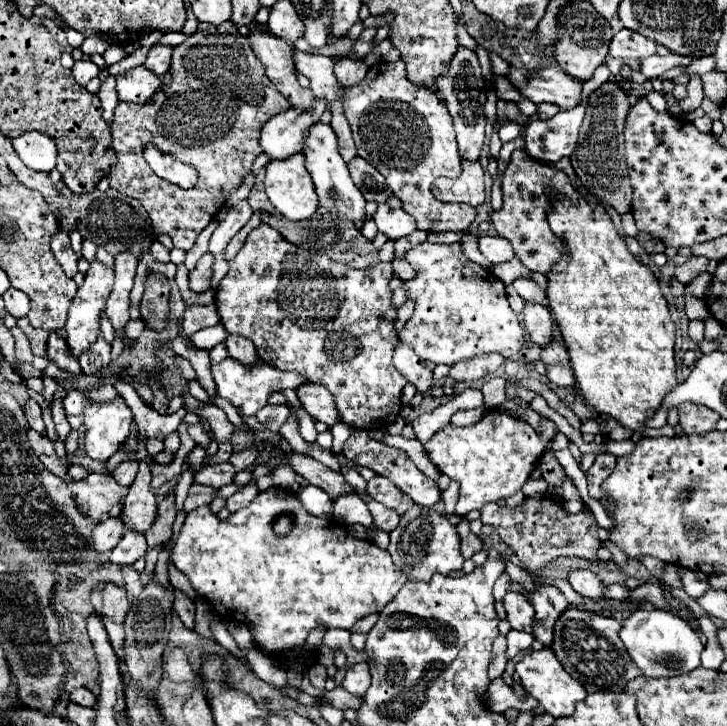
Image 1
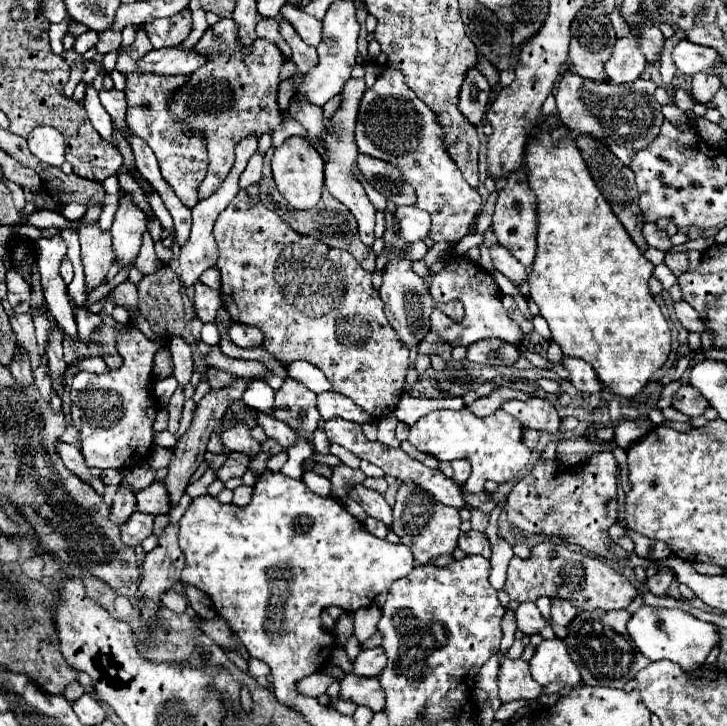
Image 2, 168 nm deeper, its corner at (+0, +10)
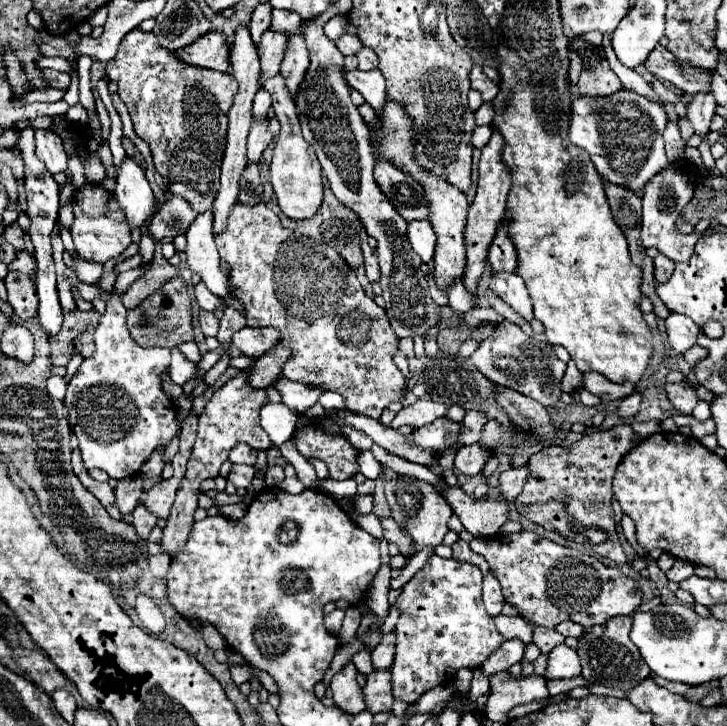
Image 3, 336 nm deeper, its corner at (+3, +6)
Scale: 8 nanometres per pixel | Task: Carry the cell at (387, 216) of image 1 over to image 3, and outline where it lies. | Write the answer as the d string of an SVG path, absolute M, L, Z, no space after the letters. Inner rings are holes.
M408 221L408 233L406 233L410 247L420 255L424 263L430 263L434 257L434 245L436 235L428 221Z

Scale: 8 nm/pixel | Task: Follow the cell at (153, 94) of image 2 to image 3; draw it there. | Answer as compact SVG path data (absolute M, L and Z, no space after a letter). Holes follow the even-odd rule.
M132 29L120 43L118 57L106 65L110 81L118 83L118 95L126 103L134 131L152 151L156 171L174 195L184 197L196 213L212 207L218 195L220 161L226 147L228 109L238 83L230 73L186 65L172 51L162 49L154 33ZM188 99L192 115L188 113Z

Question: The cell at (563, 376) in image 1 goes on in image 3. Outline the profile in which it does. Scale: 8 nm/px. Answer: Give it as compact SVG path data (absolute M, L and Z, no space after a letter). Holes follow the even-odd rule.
M582 373L582 387L586 391L590 391L592 395L596 395L602 403L618 399L618 397L626 397L634 391L632 383L616 385L616 383L608 381L606 377L602 377L600 373Z

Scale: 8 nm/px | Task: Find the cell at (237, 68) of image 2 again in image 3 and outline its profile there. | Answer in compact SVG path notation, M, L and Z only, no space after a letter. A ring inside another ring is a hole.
M268 29L262 35L262 41L256 45L258 47L258 55L260 55L260 63L262 63L262 73L260 73L260 89L264 87L266 77L274 77L280 71L280 63L282 57L286 53L286 33L276 33L272 29Z

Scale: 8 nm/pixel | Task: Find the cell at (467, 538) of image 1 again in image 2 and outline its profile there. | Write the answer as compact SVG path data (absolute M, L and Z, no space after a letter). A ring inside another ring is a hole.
M467 531L467 533L461 533L459 535L459 541L457 541L457 547L461 551L465 551L467 555L481 555L485 559L491 557L491 547L489 547L489 541L485 537L485 533L479 533L479 531Z

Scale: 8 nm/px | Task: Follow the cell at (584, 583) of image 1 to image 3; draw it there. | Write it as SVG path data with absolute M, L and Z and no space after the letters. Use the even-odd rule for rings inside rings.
M520 531L512 533L508 537L496 535L496 537L480 537L470 541L472 551L482 553L486 561L490 563L490 569L496 573L506 603L518 607L520 615L528 621L534 621L542 627L556 627L558 623L570 619L574 623L580 623L584 627L602 625L608 617L614 615L632 615L642 599L642 593L634 579L626 577L618 567L608 567L594 555L582 553L578 549L562 547L534 531Z

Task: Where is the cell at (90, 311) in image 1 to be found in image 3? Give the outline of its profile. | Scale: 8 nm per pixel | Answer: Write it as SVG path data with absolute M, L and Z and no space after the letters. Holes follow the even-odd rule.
M88 183L74 193L72 207L74 207L76 219L74 219L70 233L74 237L76 251L82 259L98 261L100 265L104 265L108 259L112 259L114 255L120 255L132 243L130 241L130 227L126 223L124 211L118 207L112 193L100 189L98 185Z

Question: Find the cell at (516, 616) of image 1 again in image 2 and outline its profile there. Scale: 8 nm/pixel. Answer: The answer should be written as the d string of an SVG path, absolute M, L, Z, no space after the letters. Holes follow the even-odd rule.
M521 603L515 611L515 619L517 619L517 629L523 635L543 635L543 639L555 637L551 625L539 613L535 603Z

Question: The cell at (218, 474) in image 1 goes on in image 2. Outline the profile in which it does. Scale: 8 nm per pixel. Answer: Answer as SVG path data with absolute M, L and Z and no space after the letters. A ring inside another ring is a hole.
M229 453L225 465L217 473L217 479L227 481L231 477L243 477L247 469L249 469L249 457L241 455L241 453Z

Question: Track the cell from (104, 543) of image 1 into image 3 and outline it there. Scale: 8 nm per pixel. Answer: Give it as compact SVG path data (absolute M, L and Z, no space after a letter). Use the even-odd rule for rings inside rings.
M138 475L122 479L122 481L118 481L114 493L116 493L116 505L118 505L120 513L130 515L142 499L142 479Z

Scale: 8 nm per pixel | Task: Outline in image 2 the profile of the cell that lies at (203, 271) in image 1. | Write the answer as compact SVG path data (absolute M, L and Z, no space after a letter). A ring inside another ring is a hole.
M195 283L195 311L201 323L213 323L219 307L221 307L219 293L201 283Z

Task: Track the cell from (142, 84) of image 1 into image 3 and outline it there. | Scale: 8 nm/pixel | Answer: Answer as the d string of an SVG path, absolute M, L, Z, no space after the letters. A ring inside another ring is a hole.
M210 31L206 37L194 41L194 45L186 45L186 49L174 51L174 55L190 65L216 69L222 73L228 71L228 43L220 33Z

